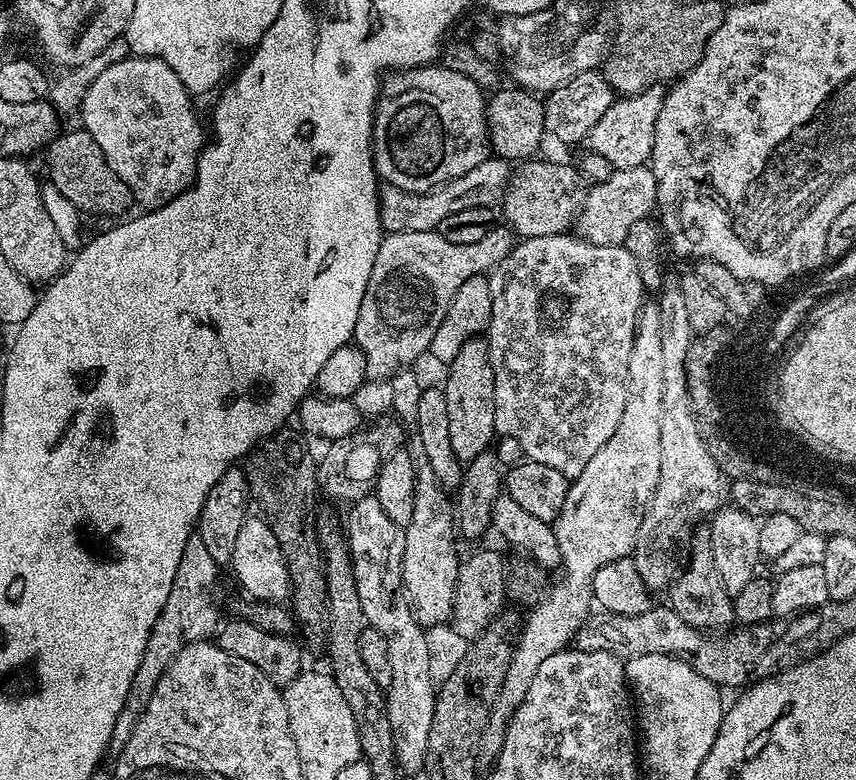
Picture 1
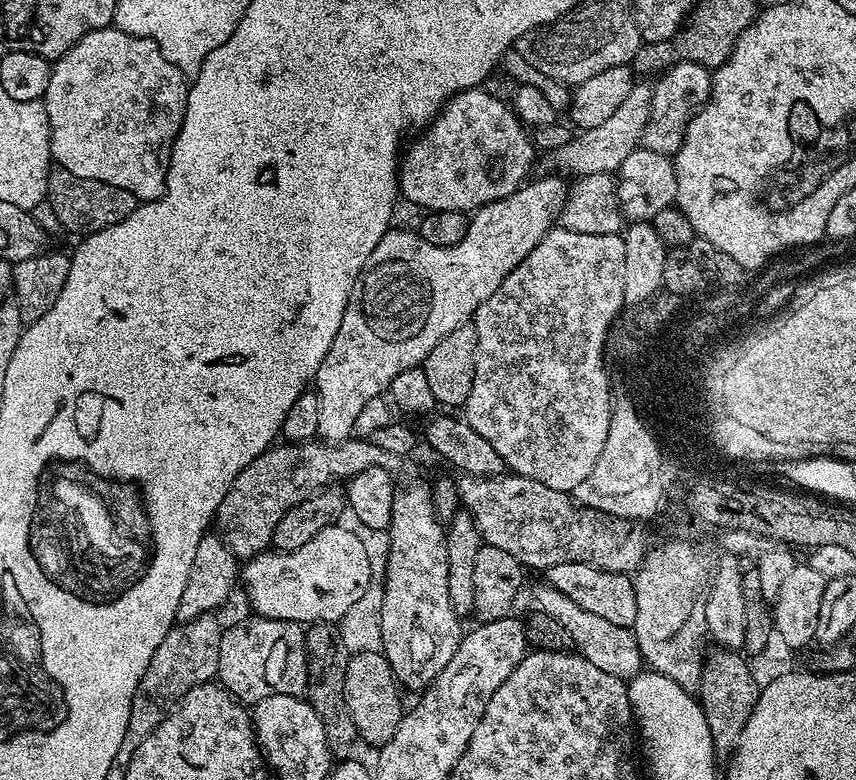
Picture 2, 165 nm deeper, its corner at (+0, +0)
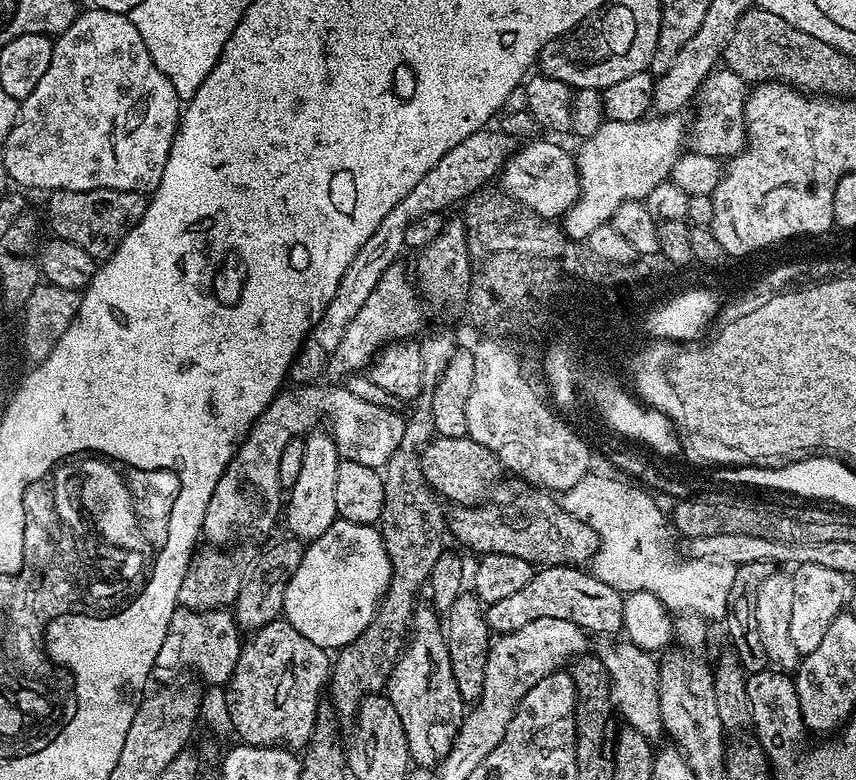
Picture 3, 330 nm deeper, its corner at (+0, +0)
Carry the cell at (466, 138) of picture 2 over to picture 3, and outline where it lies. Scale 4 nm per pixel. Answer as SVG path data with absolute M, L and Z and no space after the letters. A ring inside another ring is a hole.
M536 138L517 147L508 164L507 173L498 179L503 190L525 208L536 209L544 220L559 221L581 194L580 173L576 171L573 153L548 140Z

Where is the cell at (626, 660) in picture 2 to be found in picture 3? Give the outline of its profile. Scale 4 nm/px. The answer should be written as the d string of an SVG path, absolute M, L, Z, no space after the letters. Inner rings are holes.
M620 638L617 644L604 644L598 649L602 666L610 674L612 702L619 719L627 727L638 730L648 741L656 742L665 735L664 724L660 721L660 660L653 653L639 648L627 639Z

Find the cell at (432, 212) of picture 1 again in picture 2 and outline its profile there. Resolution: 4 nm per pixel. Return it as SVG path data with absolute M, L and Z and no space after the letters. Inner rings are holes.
M633 83L630 94L626 94L622 106L618 106L618 110L614 110L614 114L610 114L606 122L583 129L579 134L573 135L564 146L558 146L556 151L545 151L538 160L540 172L544 174L569 172L573 178L619 173L622 162L630 158L634 149L641 147L650 118L652 90L651 83Z

